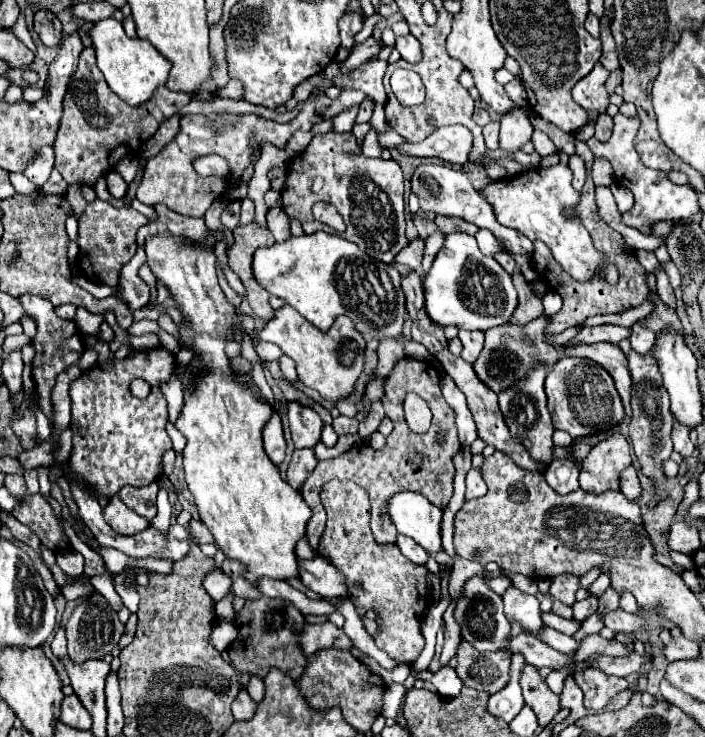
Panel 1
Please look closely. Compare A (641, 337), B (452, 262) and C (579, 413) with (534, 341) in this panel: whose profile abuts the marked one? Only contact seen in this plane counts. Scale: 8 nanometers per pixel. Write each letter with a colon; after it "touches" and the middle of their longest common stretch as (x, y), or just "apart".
A: apart
B: touches (496, 325)
C: touches (556, 361)

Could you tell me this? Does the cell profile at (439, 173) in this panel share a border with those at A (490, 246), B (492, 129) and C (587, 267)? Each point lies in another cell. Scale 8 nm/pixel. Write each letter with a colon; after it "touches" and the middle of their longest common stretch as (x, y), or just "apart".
A: touches (489, 231)
B: apart
C: touches (497, 218)

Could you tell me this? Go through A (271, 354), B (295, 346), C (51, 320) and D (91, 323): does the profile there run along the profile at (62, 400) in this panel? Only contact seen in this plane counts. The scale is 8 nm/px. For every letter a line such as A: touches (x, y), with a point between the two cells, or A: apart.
A: apart
B: apart
C: touches (52, 393)
D: apart

